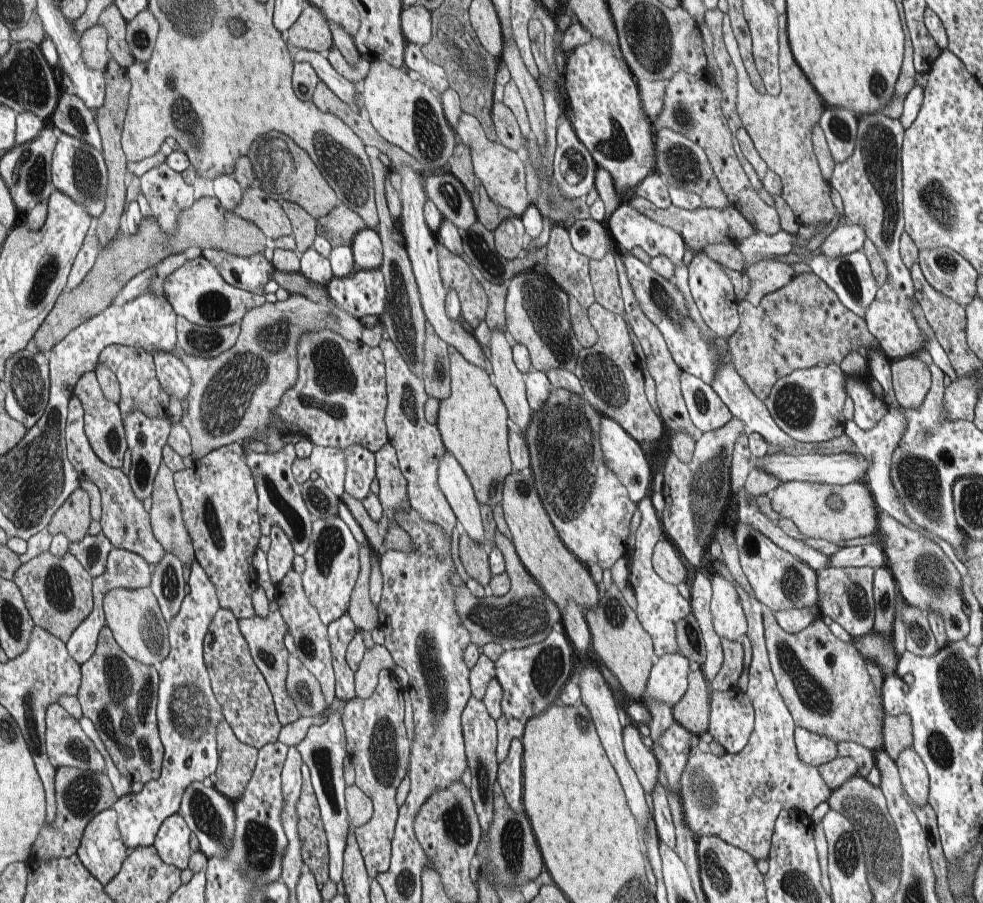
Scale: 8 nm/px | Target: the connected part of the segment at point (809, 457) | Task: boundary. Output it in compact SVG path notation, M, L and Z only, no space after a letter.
M786 452L776 455L755 458L755 468L768 471L782 480L782 483L789 481L811 481L812 483L825 483L830 485L848 485L852 482L859 482L866 478L869 463L862 454L837 453L834 455L822 455L821 453L808 453L790 455Z

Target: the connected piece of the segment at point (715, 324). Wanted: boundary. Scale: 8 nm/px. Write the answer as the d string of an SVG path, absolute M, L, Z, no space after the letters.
M696 253L690 264L690 290L695 300L696 307L699 308L701 318L708 329L713 332L718 339L730 339L738 329L738 310L736 310L736 294L732 288L730 278L726 276L724 268L710 260L702 253Z

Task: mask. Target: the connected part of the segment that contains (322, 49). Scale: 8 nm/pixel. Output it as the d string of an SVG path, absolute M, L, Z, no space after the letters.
M311 3L309 6L304 6L303 13L299 15L295 25L287 31L286 36L289 45L295 50L307 49L326 55L328 48L332 46L326 18Z

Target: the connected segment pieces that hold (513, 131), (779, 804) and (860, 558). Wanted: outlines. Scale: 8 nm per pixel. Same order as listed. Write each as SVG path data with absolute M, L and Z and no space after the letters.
M503 102L493 103L492 120L496 135L498 135L497 141L509 150L518 152L525 139L521 134L518 120L516 120L512 111Z
M721 558L713 561L716 571L736 586L746 616L747 636L753 651L746 694L755 708L755 731L751 734L747 746L744 746L739 754L726 752L724 755L714 755L710 752L702 753L698 748L691 750L685 772L681 777L682 808L688 828L692 830L692 836L696 839L716 836L734 847L747 851L756 860L768 859L775 822L779 815L785 809L799 808L810 817L820 803L828 801L832 791L820 777L817 768L805 764L797 754L794 716L791 715L786 700L779 694L778 680L771 670L770 656L767 654L766 628L763 626L761 603L754 594L750 596L733 580L734 576L730 575Z
M857 545L843 547L830 556L828 567L871 567L876 570L885 567L887 559L880 545Z

